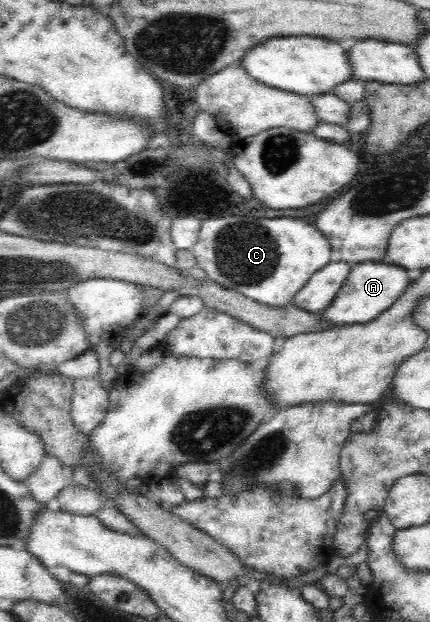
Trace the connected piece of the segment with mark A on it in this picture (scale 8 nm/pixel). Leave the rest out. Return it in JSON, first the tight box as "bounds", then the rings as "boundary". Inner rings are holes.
{"bounds":[323,260,413,326],"boundary":[[[383,260],[354,264],[347,282],[338,292],[334,303],[323,311],[323,317],[340,326],[368,323],[384,313],[384,310],[387,310],[413,281],[408,269]]]}

